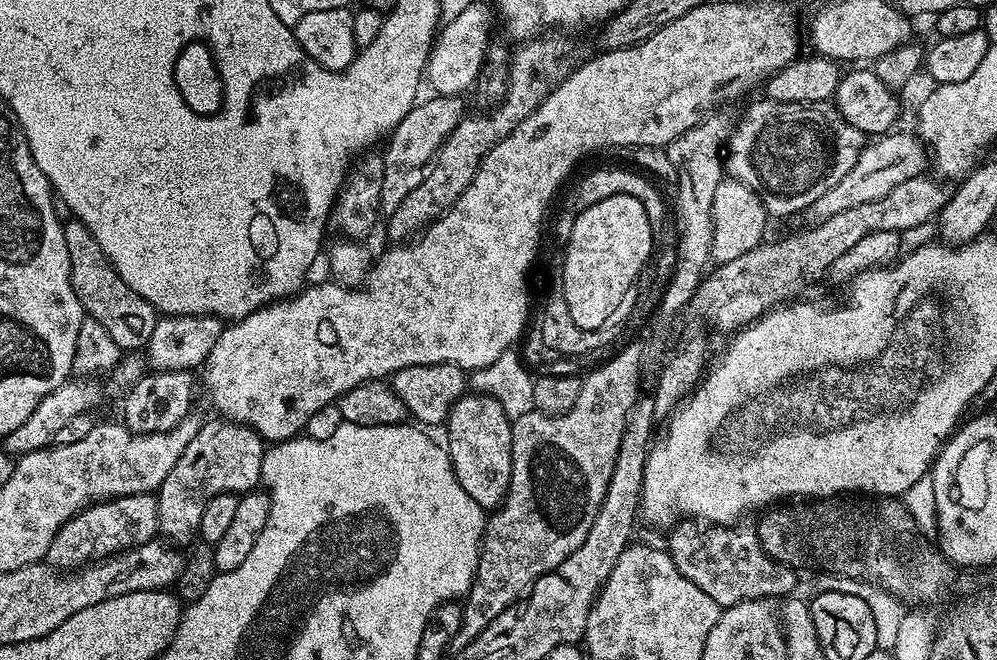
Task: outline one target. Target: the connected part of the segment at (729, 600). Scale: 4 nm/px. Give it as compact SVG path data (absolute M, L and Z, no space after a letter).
M680 522L671 529L666 551L672 557L674 566L698 590L710 594L721 609L734 606L743 600L763 600L765 598L788 598L796 588L797 573L789 565L772 560L764 553L756 537L755 527L716 526L712 533L700 532L696 522Z

